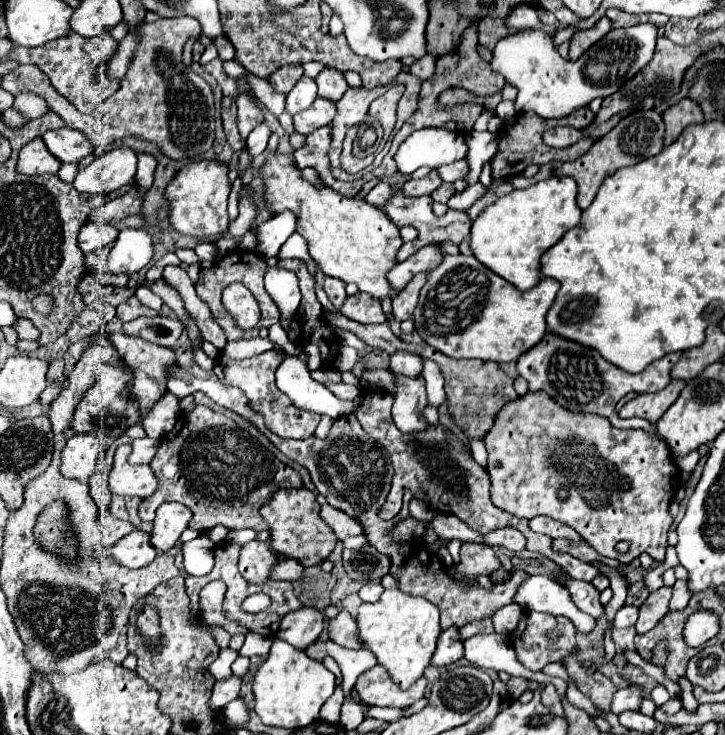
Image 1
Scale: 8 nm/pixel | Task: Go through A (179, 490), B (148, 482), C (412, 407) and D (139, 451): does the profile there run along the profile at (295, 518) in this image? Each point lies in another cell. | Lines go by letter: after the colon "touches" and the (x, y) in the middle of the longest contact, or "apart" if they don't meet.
A: touches (270, 499)
B: apart
C: apart
D: apart

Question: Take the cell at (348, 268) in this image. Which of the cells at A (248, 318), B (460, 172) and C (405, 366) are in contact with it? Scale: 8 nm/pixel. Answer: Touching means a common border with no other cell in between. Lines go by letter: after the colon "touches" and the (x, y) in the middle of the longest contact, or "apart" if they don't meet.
A: apart
B: apart
C: apart

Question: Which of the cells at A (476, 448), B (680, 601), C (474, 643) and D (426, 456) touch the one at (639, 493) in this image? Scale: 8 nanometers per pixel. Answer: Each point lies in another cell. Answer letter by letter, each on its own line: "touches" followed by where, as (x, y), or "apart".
A: touches (486, 452)
B: apart
C: apart
D: touches (498, 506)

